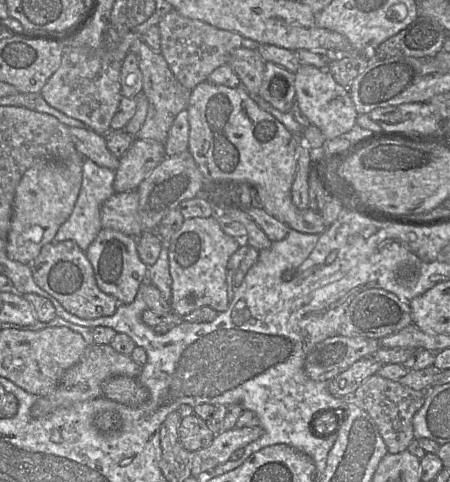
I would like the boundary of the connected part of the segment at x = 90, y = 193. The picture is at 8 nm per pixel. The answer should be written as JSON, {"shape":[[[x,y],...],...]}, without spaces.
{"shape":[[[84,158],[82,167],[82,185],[78,199],[70,217],[60,226],[54,241],[61,242],[65,240],[75,241],[85,252],[102,229],[101,225],[101,207],[116,192],[113,184],[115,171],[109,168],[101,167],[89,158]]]}

